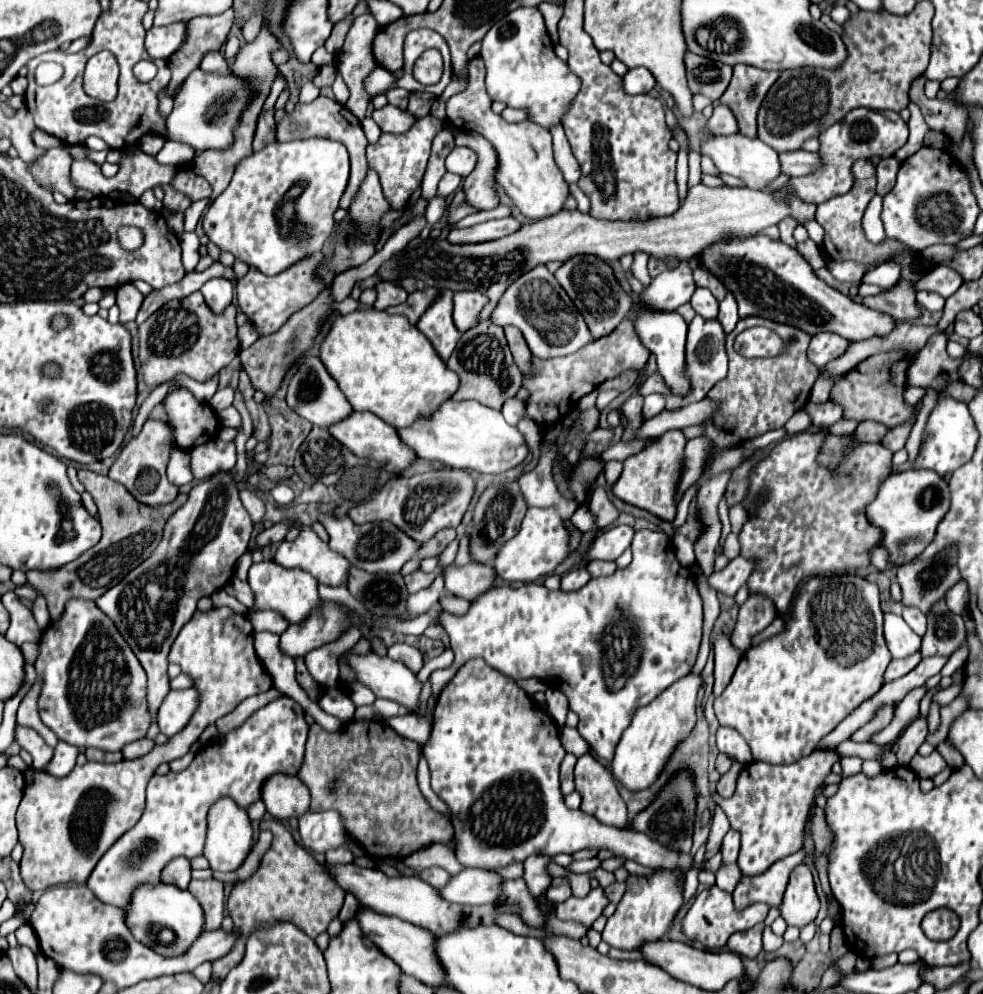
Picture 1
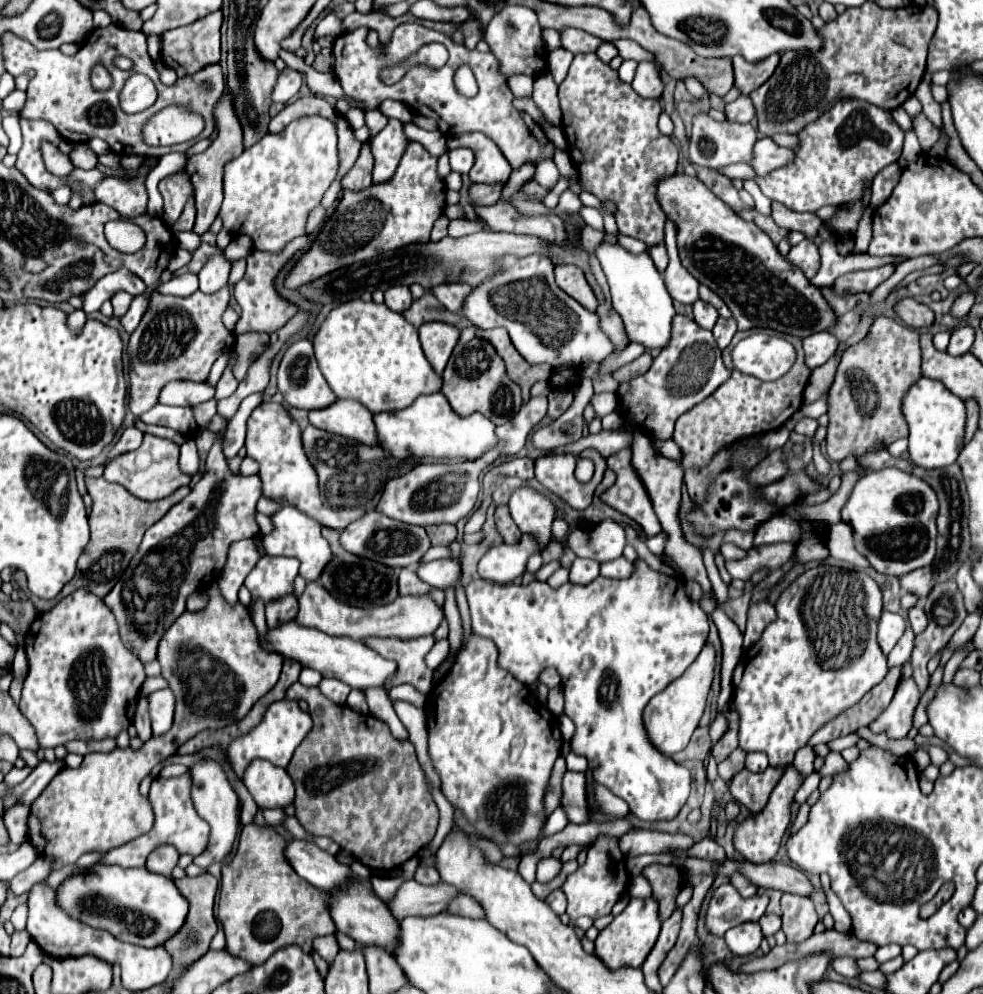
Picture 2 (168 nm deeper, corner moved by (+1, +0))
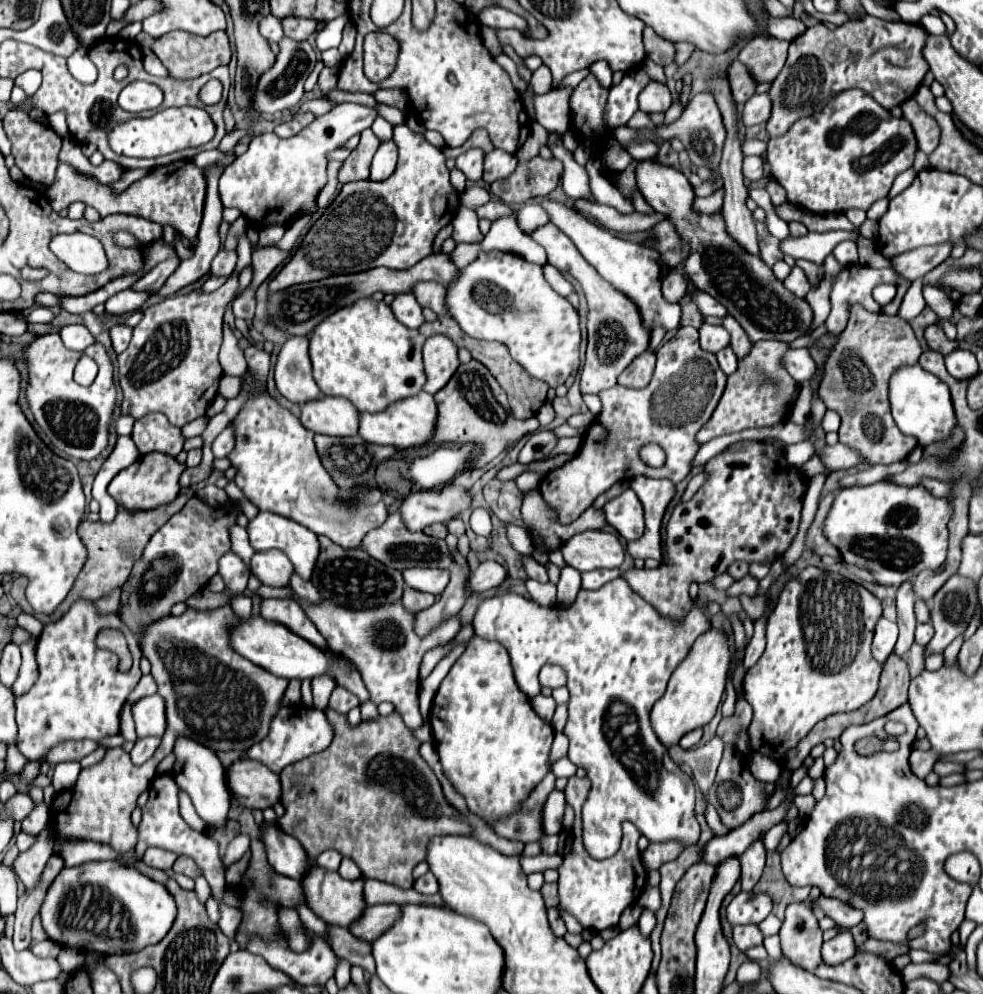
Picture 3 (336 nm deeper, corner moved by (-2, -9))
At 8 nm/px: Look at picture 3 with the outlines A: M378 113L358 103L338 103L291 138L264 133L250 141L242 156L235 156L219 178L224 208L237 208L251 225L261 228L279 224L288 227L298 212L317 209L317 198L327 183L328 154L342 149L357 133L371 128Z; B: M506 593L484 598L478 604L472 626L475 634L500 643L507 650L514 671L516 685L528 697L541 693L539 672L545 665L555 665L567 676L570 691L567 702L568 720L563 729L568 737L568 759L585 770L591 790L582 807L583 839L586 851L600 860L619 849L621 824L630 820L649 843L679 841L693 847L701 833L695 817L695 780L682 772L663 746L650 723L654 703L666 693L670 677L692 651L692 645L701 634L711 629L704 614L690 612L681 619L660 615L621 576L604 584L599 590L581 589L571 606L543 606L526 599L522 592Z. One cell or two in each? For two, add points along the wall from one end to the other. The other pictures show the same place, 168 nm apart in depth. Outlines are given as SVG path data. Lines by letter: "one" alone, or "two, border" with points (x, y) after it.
A: one
B: one

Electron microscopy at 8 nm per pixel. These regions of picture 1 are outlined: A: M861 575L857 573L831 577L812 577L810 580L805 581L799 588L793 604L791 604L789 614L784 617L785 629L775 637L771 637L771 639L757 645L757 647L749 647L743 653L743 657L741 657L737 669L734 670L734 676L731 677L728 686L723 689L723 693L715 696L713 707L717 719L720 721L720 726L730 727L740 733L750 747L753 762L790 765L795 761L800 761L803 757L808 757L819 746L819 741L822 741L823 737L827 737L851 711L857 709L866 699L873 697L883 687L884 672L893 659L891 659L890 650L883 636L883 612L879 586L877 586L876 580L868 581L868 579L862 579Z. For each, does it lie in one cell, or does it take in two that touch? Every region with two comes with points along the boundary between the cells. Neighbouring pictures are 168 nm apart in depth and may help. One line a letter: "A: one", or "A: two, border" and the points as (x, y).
A: one

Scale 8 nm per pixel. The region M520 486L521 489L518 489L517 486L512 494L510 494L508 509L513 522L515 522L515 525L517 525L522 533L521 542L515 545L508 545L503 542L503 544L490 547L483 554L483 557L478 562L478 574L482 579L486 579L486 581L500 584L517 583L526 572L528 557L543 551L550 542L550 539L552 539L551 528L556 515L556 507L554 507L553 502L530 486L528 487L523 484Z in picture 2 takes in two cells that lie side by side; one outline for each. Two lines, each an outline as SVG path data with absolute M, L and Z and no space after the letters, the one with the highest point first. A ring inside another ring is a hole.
M520 485L515 487L508 509L515 525L522 534L528 534L538 542L540 552L550 542L551 528L555 520L555 509L553 502L542 493L538 493L532 487Z
M522 534L521 542L490 547L478 562L478 574L486 581L508 584L517 583L526 572L528 557L540 553L538 542L528 534Z

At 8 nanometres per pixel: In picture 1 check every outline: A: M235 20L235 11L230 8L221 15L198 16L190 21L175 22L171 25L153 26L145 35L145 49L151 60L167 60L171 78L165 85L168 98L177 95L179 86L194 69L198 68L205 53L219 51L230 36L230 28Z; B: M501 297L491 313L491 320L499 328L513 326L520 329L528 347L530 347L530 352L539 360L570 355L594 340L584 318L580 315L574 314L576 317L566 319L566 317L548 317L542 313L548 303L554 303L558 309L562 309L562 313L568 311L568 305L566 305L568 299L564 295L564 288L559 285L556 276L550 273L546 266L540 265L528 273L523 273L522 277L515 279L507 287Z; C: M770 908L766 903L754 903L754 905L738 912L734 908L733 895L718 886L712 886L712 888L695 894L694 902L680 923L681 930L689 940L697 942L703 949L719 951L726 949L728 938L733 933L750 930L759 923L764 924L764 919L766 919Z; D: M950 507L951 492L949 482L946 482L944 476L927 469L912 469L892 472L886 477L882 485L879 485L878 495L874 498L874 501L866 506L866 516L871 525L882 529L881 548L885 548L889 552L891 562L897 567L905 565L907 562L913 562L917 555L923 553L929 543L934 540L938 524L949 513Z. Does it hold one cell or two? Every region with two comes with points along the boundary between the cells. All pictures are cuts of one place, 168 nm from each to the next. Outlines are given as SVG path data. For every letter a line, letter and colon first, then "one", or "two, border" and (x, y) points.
A: two, border (187, 22), (185, 40), (167, 60)
B: one
C: one
D: one

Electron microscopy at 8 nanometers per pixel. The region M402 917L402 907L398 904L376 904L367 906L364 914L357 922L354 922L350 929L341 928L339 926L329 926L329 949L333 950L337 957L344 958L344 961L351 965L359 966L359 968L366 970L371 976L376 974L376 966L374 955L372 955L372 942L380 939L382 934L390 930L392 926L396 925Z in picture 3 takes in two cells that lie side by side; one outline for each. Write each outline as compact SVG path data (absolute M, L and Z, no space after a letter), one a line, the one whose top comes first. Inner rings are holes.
M376 904L367 906L364 914L350 927L350 932L362 940L374 942L396 925L402 917L398 904Z
M329 926L327 937L329 937L329 949L332 949L337 957L366 970L370 977L375 976L376 966L370 941L362 940L354 936L350 929L339 926Z

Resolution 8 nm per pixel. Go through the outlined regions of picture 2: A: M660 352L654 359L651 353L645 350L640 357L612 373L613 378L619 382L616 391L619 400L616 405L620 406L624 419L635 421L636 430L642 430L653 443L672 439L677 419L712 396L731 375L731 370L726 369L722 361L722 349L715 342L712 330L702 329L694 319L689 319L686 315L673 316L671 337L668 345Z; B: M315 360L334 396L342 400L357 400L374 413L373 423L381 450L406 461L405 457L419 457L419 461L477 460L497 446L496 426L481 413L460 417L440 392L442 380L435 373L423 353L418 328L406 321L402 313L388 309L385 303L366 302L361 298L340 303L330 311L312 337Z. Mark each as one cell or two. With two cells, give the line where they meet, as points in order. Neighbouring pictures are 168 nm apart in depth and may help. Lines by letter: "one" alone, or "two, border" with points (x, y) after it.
A: two, border (653, 358), (650, 366), (644, 372), (629, 380), (619, 382)
B: two, border (439, 392), (428, 392), (420, 395), (411, 404), (398, 410), (374, 414)

